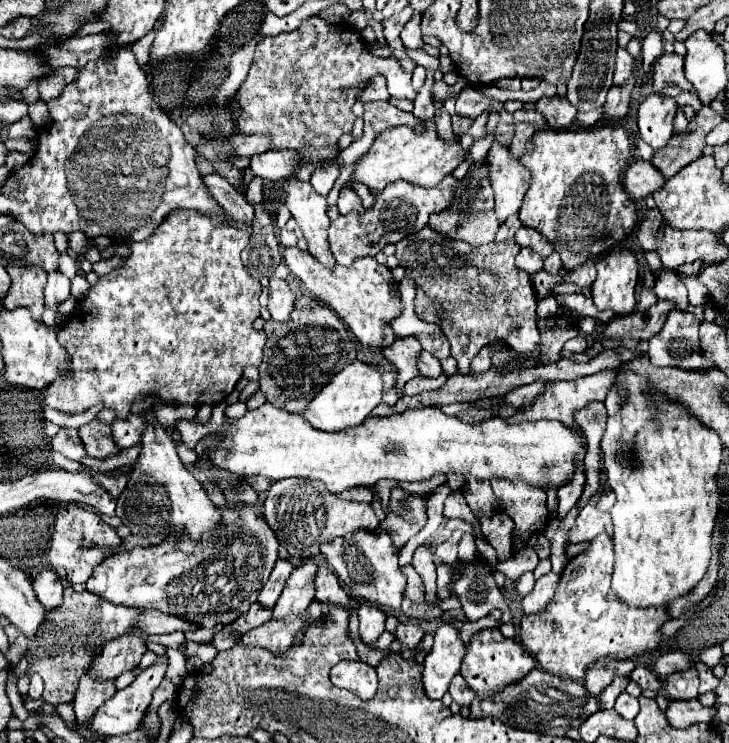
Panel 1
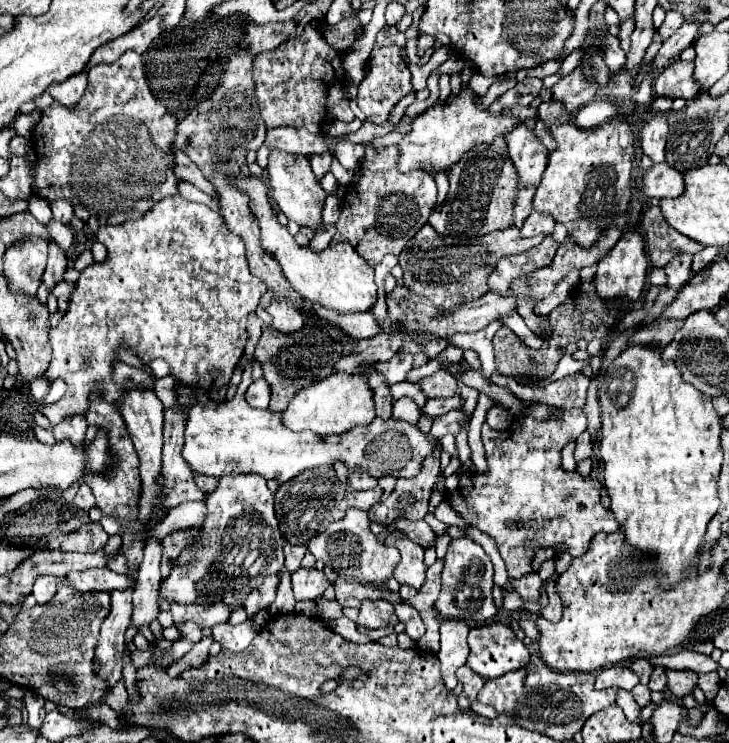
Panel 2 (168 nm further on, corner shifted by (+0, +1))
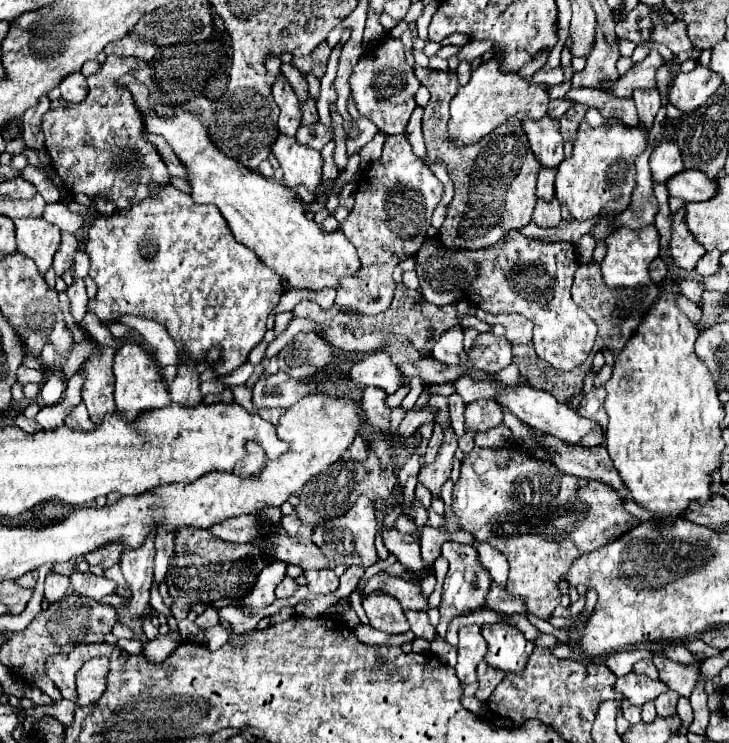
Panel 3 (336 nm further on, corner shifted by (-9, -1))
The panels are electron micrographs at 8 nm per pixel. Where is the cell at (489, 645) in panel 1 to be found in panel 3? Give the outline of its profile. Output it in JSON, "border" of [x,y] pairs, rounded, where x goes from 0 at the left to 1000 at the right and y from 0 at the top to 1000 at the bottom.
{"border":[[[678,837],[661,843],[661,856],[669,864],[667,891],[691,904],[713,907],[724,891],[724,883],[733,875],[733,867],[719,859],[719,853],[700,843],[697,837]]]}

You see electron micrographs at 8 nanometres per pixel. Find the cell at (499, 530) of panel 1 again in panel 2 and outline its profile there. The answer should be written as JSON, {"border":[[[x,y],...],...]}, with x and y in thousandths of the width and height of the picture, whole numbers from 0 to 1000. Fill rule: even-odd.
{"border":[[[720,544],[706,568],[687,581],[663,571],[660,592],[671,624],[665,638],[643,641],[641,633],[630,630],[610,646],[619,681],[641,705],[679,727],[701,778],[737,770],[748,754],[759,751],[759,740],[778,740],[786,748],[797,748],[819,716],[844,716],[849,711],[838,686],[822,676],[824,649],[770,630],[767,608],[772,600],[805,579],[800,549],[756,546],[750,565],[734,565],[726,552],[728,546]],[[764,643],[767,649],[759,649]]]}

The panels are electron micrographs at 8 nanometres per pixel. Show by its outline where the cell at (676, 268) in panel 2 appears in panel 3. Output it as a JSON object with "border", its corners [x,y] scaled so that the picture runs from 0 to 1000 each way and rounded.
{"border":[[[938,277],[925,288],[922,299],[922,326],[919,326],[919,345],[925,355],[938,366],[952,366],[955,353],[966,345],[966,334],[949,320],[944,304],[938,304]]]}

